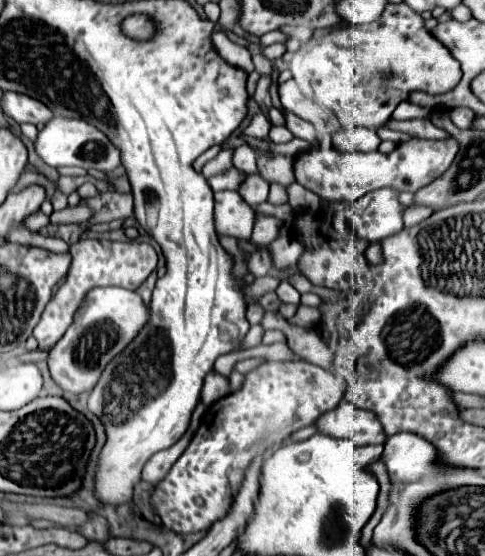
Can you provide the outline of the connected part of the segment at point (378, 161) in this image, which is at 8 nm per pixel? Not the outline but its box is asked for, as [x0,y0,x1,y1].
[295,138,459,203]

